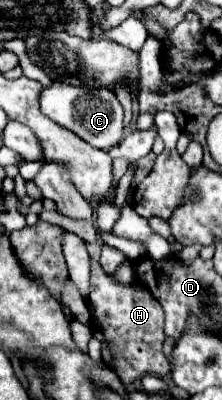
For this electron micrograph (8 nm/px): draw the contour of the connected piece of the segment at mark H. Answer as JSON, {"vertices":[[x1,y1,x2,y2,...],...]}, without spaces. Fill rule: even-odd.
{"vertices":[[92,262,88,308,92,314,92,332,102,342,102,360,124,384,130,384,146,374,164,376,170,372,170,364,162,352,166,338,164,312,150,292,134,292,130,286,118,284,98,262]]}

